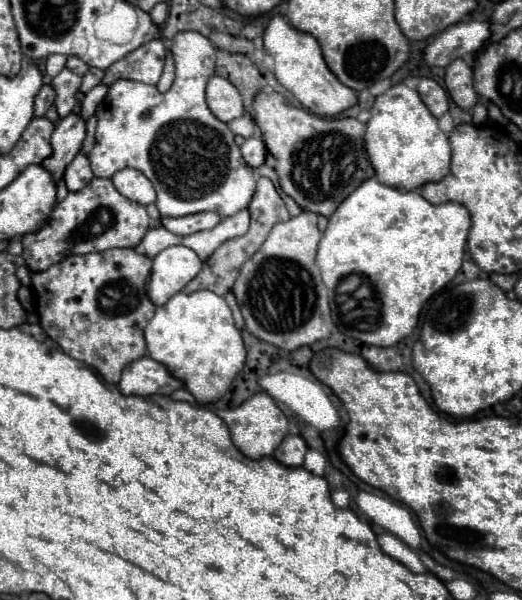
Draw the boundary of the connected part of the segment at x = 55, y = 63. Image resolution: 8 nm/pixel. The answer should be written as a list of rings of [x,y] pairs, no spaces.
[[[53,54],[53,56],[49,56],[47,62],[45,62],[45,72],[47,72],[47,76],[49,76],[49,78],[55,78],[55,76],[63,70],[65,60],[67,60],[67,58],[61,56],[61,54]]]

